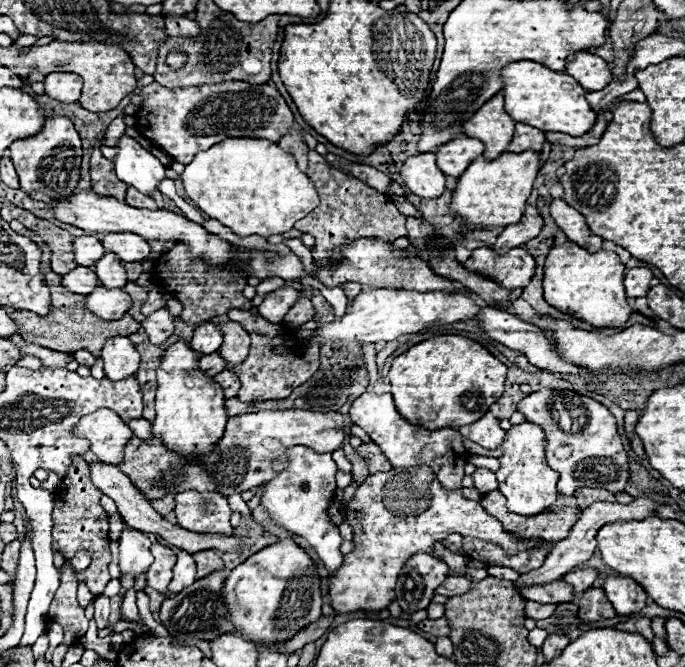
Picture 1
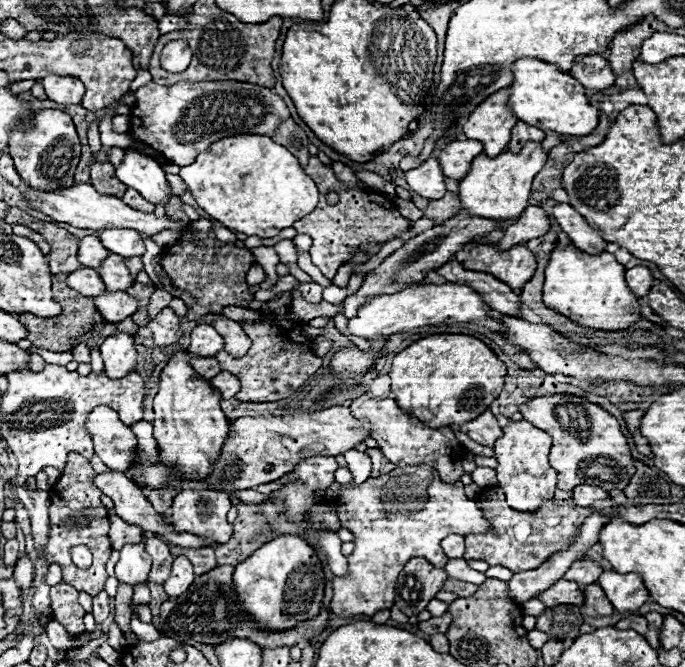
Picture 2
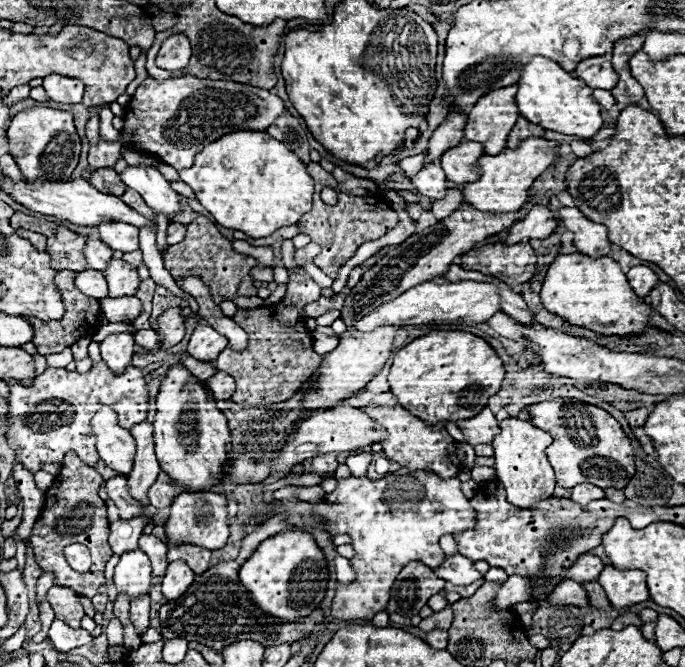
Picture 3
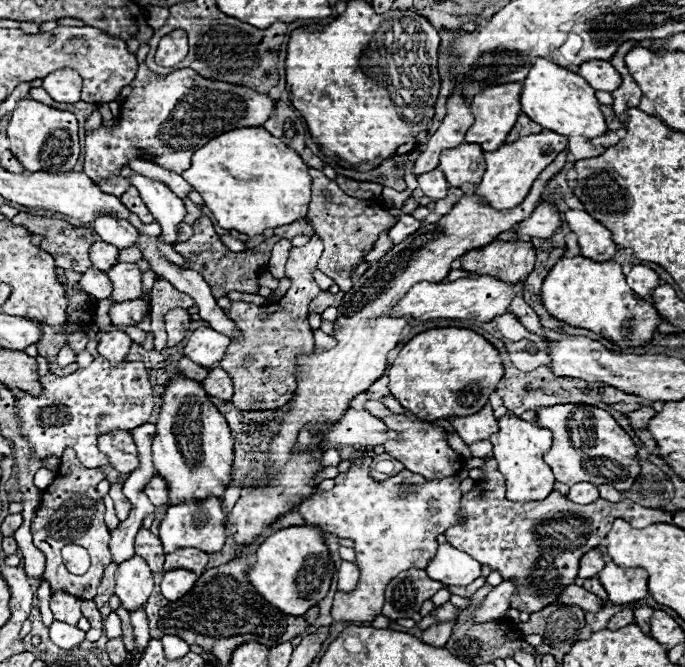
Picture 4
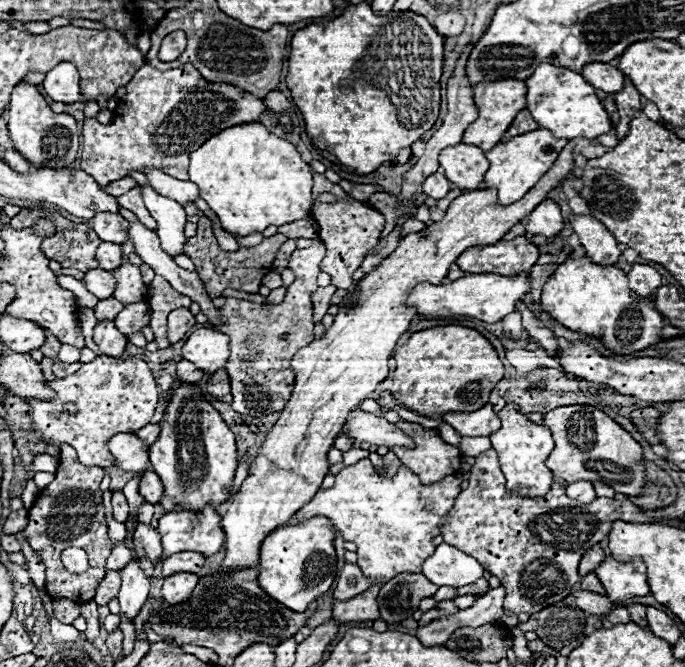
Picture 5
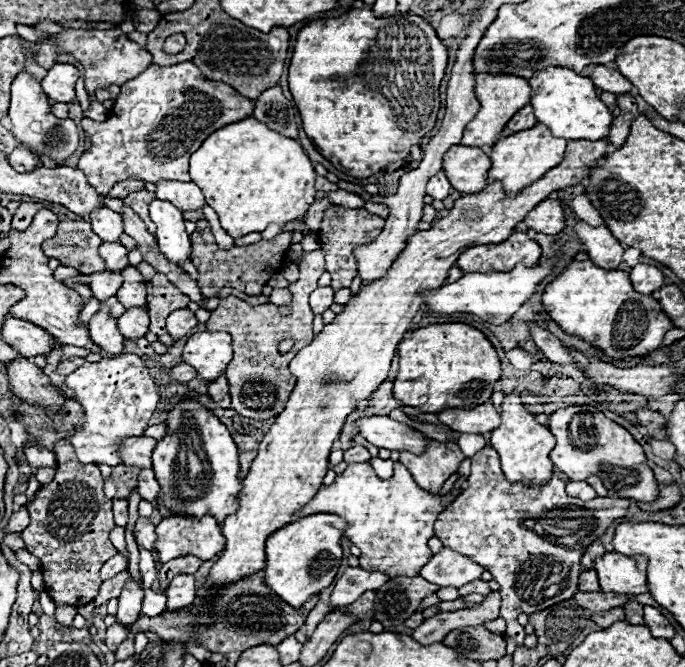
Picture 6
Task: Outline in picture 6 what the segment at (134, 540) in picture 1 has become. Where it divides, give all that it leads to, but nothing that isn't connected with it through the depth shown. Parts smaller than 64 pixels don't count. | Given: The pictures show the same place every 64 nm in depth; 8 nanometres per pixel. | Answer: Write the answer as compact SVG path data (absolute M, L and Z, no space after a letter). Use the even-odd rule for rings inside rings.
M130 576L124 584L122 594L118 596L118 600L120 600L118 612L116 612L118 624L122 624L122 626L134 624L136 618L140 616L140 610L142 610L142 600L144 600L142 584Z

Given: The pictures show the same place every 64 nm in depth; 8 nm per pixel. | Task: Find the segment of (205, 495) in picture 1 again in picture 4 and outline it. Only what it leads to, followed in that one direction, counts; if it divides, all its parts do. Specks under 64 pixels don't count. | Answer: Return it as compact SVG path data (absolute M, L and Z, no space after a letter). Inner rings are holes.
M206 498L206 500L190 500L180 502L168 508L162 524L160 524L160 538L166 552L174 552L178 548L198 548L208 554L222 550L228 530L224 526L226 514L222 512L222 500L220 498Z

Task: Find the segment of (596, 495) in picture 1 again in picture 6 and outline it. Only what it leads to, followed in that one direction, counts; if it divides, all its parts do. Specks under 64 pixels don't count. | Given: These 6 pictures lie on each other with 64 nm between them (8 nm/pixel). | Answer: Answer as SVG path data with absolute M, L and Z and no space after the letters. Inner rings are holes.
M568 482L566 484L566 494L574 496L574 498L580 498L584 502L588 502L588 500L592 500L592 498L598 496L596 490L588 482Z

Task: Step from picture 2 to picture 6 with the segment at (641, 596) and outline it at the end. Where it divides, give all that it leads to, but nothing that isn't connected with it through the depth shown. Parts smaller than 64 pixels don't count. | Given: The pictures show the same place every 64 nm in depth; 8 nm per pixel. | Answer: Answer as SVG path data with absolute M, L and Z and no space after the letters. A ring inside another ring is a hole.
M606 552L602 558L594 562L594 570L598 572L600 588L612 594L638 596L646 594L646 556L622 556L616 552Z

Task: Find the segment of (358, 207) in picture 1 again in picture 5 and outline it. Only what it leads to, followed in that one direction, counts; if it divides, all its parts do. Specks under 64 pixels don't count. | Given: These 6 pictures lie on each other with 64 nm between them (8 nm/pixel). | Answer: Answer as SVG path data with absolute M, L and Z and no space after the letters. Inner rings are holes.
M314 172L314 186L312 186L312 218L316 220L316 228L318 228L318 236L322 238L322 242L326 244L326 256L322 258L320 270L332 276L332 284L336 288L342 290L350 290L352 286L352 274L354 270L362 264L364 256L376 248L378 244L378 236L382 232L385 225L385 217L382 212L366 206L360 200L354 200L350 196L346 196L346 192L338 186L326 180L324 174ZM330 192L334 194L338 200L336 202L320 202L318 196Z

